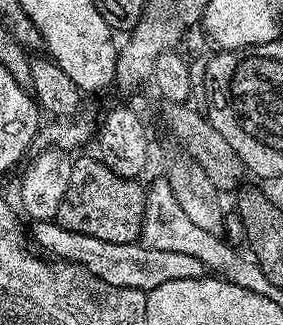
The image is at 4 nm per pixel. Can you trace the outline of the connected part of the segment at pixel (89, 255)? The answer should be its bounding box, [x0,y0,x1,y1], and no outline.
[33,221,205,291]

